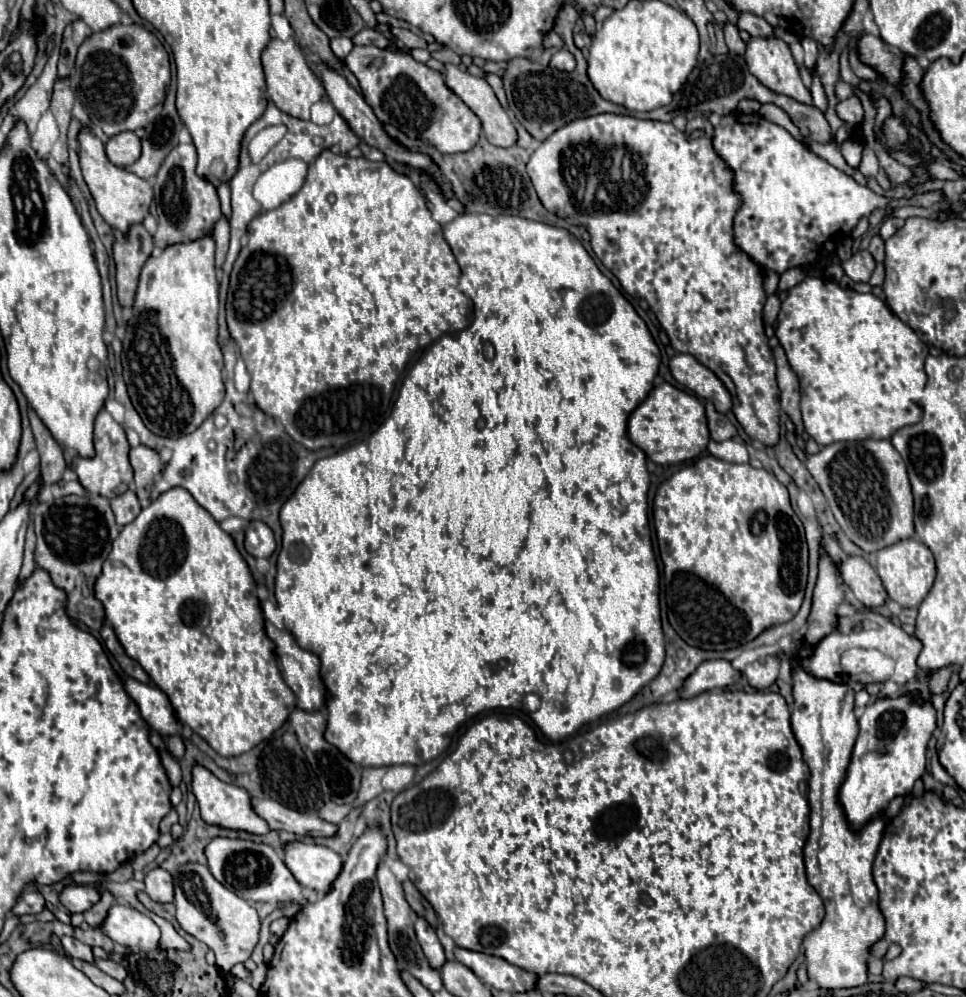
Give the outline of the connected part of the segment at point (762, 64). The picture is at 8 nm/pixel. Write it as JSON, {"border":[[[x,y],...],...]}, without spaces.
{"border":[[[770,35],[770,39],[750,37],[750,41],[746,43],[744,59],[750,73],[758,77],[762,85],[770,87],[776,93],[788,95],[804,105],[812,103],[810,91],[802,83],[792,53],[782,39],[774,35]]]}

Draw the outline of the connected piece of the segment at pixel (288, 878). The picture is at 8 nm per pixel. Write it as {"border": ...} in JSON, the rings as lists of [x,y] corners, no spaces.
{"border":[[[214,837],[206,847],[204,855],[208,859],[208,869],[222,883],[226,889],[234,891],[238,897],[256,903],[256,901],[270,901],[270,903],[302,903],[306,905],[306,897],[300,891],[300,883],[294,879],[290,869],[284,865],[282,857],[264,843],[254,843],[246,839],[230,839],[230,837]]]}

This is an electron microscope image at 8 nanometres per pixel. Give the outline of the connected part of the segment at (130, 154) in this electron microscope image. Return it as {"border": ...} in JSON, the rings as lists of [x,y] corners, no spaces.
{"border":[[[132,131],[118,133],[110,137],[110,141],[106,143],[106,155],[118,167],[132,165],[140,157],[140,153],[142,153],[140,139]]]}

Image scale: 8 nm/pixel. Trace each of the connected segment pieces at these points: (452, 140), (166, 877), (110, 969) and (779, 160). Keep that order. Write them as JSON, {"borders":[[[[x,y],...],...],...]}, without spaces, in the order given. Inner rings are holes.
{"borders":[[[[374,45],[354,47],[344,59],[344,65],[358,79],[364,101],[372,107],[382,125],[394,125],[406,137],[422,139],[444,155],[470,151],[470,147],[478,143],[480,119],[446,87],[438,71],[414,61],[408,53],[392,53]]],[[[156,867],[148,871],[144,877],[144,885],[146,885],[146,893],[150,895],[150,899],[158,903],[172,903],[174,885],[172,885],[172,875],[166,869]]],[[[96,957],[96,959],[94,959],[94,965],[96,965],[100,971],[104,971],[106,975],[110,975],[110,977],[114,977],[114,979],[118,979],[118,981],[124,981],[124,979],[126,979],[126,969],[124,969],[122,965],[110,961],[110,959],[100,959],[100,957]]],[[[742,113],[724,115],[722,121],[714,127],[712,145],[714,145],[716,155],[726,163],[726,167],[734,175],[734,183],[732,183],[734,193],[738,193],[742,197],[740,209],[734,217],[736,247],[740,251],[744,251],[752,261],[756,261],[762,269],[776,271],[778,275],[782,275],[784,271],[788,271],[792,267],[808,267],[808,265],[816,263],[824,251],[834,249],[834,241],[840,235],[848,235],[856,227],[856,223],[864,215],[870,215],[876,207],[882,207],[882,205],[930,207],[930,205],[942,201],[940,191],[914,195],[910,201],[898,201],[898,203],[890,201],[882,195],[876,195],[866,185],[856,183],[850,175],[832,167],[822,157],[812,153],[804,143],[796,141],[786,129],[762,119],[758,113],[754,113],[754,115],[742,115]]]]}

